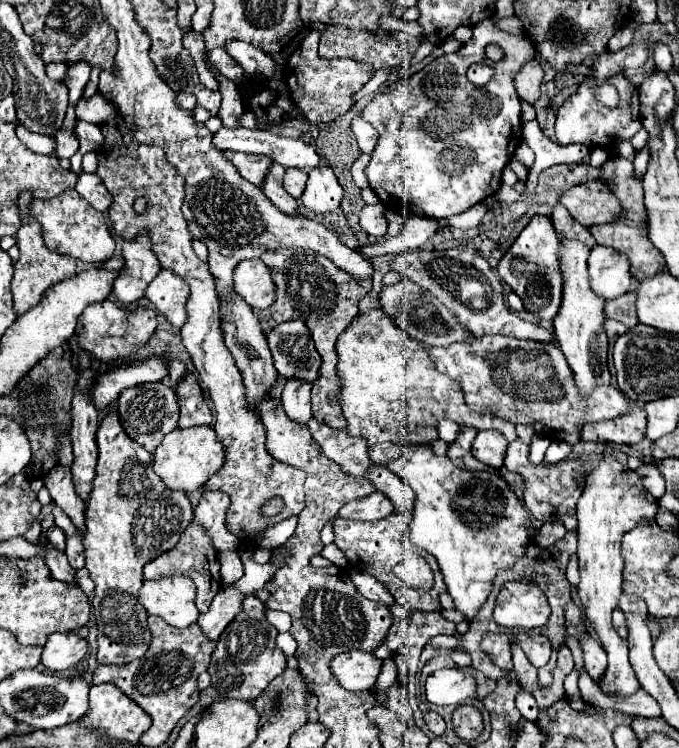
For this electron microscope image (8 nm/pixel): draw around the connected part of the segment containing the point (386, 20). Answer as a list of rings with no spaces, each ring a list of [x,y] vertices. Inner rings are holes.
[[[381,17],[381,27],[385,31],[395,31],[395,33],[411,33],[413,37],[421,35],[421,27],[417,23],[407,23],[405,19],[397,19],[397,17]]]

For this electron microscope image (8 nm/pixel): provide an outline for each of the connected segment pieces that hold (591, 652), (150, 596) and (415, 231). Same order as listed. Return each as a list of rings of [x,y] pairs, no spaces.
[[[589,633],[581,635],[579,639],[581,639],[583,653],[585,653],[585,669],[587,669],[589,677],[595,683],[599,683],[603,679],[603,675],[605,675],[605,669],[607,669],[607,653],[599,645],[599,641],[595,641]]]
[[[167,577],[159,581],[145,581],[139,593],[139,603],[149,615],[165,619],[173,627],[189,627],[197,621],[195,607],[197,587],[189,577]]]
[[[409,217],[405,223],[405,229],[399,237],[395,239],[387,239],[383,245],[373,243],[373,245],[365,245],[359,247],[357,253],[361,253],[367,259],[379,257],[379,255],[387,255],[387,253],[405,253],[405,251],[413,251],[419,249],[423,243],[427,243],[427,239],[439,229],[435,219],[427,219],[427,217]]]

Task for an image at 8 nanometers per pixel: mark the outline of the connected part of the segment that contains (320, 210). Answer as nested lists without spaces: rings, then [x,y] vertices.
[[[327,165],[313,167],[309,171],[309,181],[301,197],[303,207],[307,207],[317,215],[323,215],[337,209],[341,199],[343,199],[343,189],[337,183],[333,169]]]

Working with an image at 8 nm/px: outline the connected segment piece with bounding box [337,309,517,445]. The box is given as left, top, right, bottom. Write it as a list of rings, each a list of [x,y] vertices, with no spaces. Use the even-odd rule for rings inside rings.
[[[369,309],[365,313],[361,313],[355,319],[355,323],[351,323],[351,327],[347,327],[345,333],[341,333],[341,337],[337,341],[337,355],[339,355],[337,373],[341,379],[341,387],[343,387],[339,401],[343,407],[343,415],[347,419],[347,433],[365,437],[369,445],[377,445],[383,441],[401,443],[401,445],[405,445],[405,443],[433,443],[439,439],[439,433],[437,433],[439,419],[451,419],[457,425],[475,427],[477,431],[497,429],[507,437],[507,441],[517,439],[513,423],[507,423],[505,419],[499,419],[491,413],[471,411],[465,405],[463,389],[459,387],[459,383],[455,383],[447,375],[439,373],[435,369],[427,349],[421,343],[411,341],[403,331],[399,331],[399,327],[395,327],[395,323],[391,323],[391,319],[387,315],[383,315],[381,309]]]

